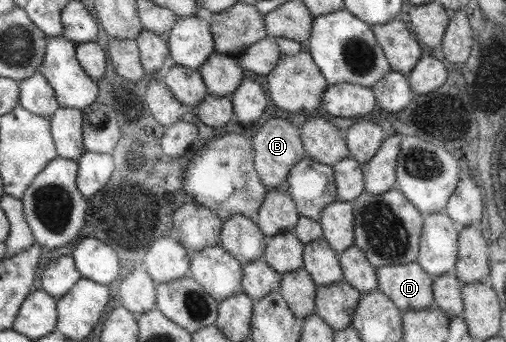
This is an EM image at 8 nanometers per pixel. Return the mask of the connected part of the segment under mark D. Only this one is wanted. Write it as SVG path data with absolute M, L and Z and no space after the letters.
M417 262L403 265L387 265L374 268L378 291L386 295L401 312L415 311L432 307L432 280Z

